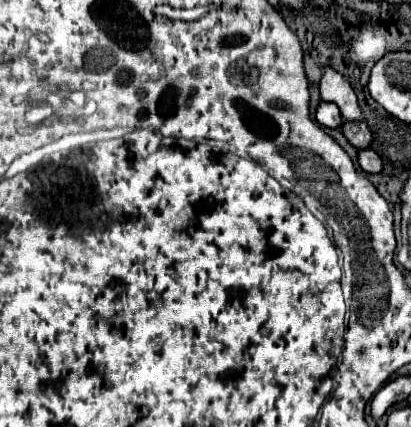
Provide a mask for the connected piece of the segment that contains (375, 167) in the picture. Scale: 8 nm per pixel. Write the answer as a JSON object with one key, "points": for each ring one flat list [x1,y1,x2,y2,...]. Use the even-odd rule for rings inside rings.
{"points":[[372,148,358,152,358,164,364,172,370,172,370,174,380,174,384,168,384,162,380,160,380,156]]}

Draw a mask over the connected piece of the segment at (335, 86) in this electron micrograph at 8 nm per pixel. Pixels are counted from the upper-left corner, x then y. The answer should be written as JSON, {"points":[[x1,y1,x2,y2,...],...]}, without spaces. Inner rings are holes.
{"points":[[324,68,322,80,320,80,320,96,322,96,322,100,336,104,340,108,344,120,364,122,364,114,358,106,358,98,354,94,350,82,344,76,340,76,336,70]]}

